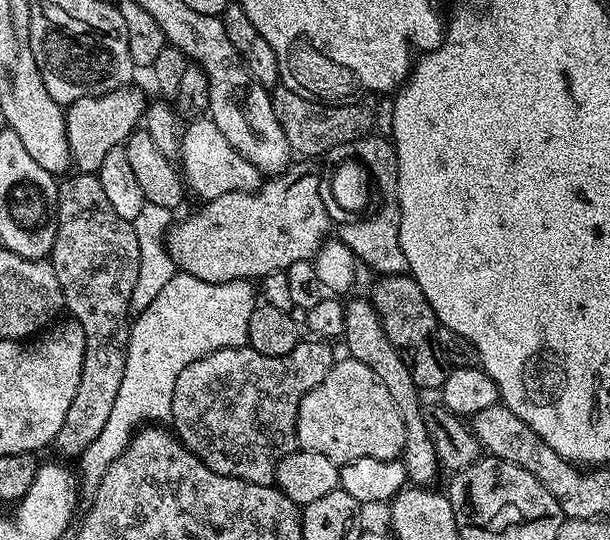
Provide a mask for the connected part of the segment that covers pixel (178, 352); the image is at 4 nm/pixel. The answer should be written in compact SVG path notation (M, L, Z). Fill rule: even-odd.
M176 273L173 279L163 286L158 297L131 320L122 385L119 386L118 395L114 405L111 406L110 417L107 418L102 433L94 438L93 448L104 447L107 443L123 445L132 440L134 432L141 425L160 425L171 420L174 381L178 373L182 373L186 365L220 351L223 347L243 347L247 344L250 313L258 302L258 296L252 292L252 287L253 284L247 279L211 283L183 273Z

